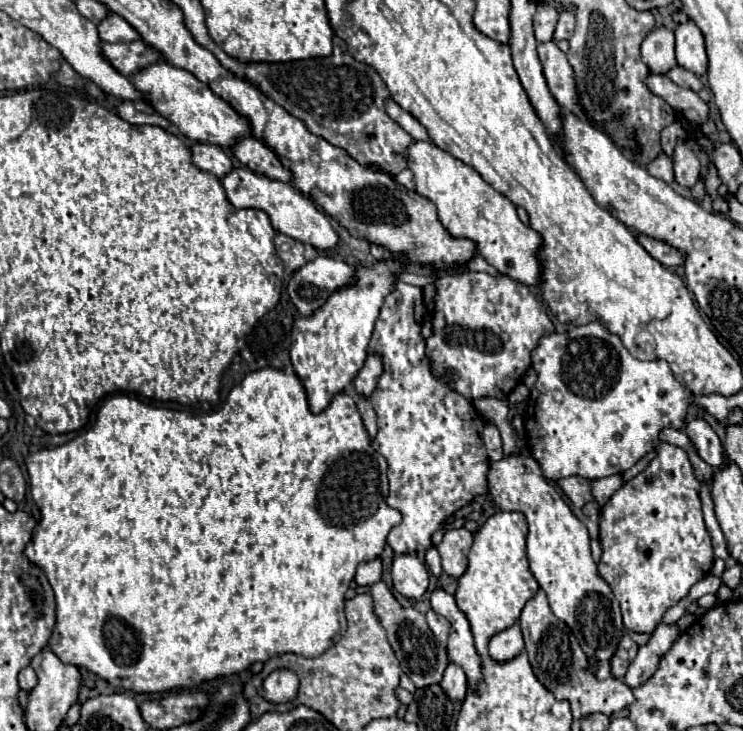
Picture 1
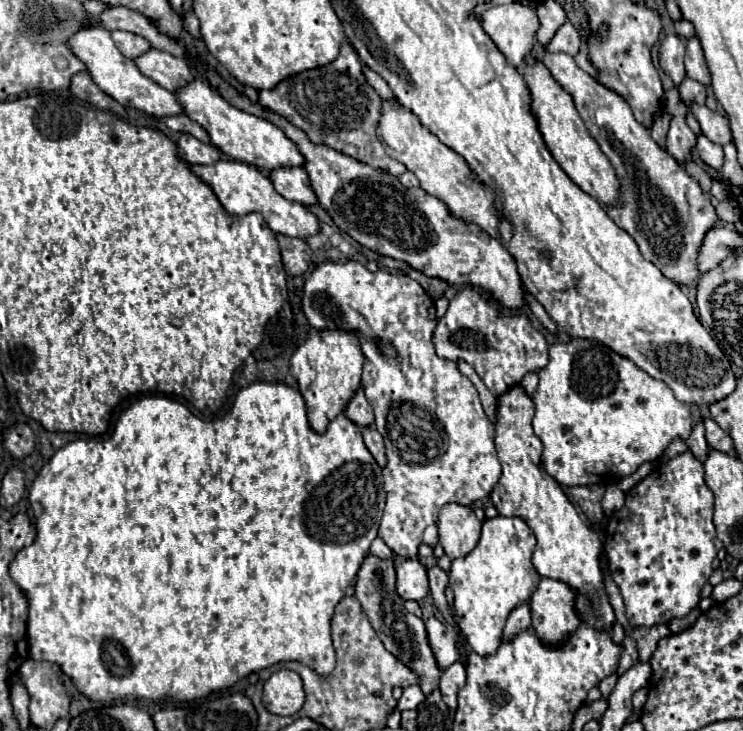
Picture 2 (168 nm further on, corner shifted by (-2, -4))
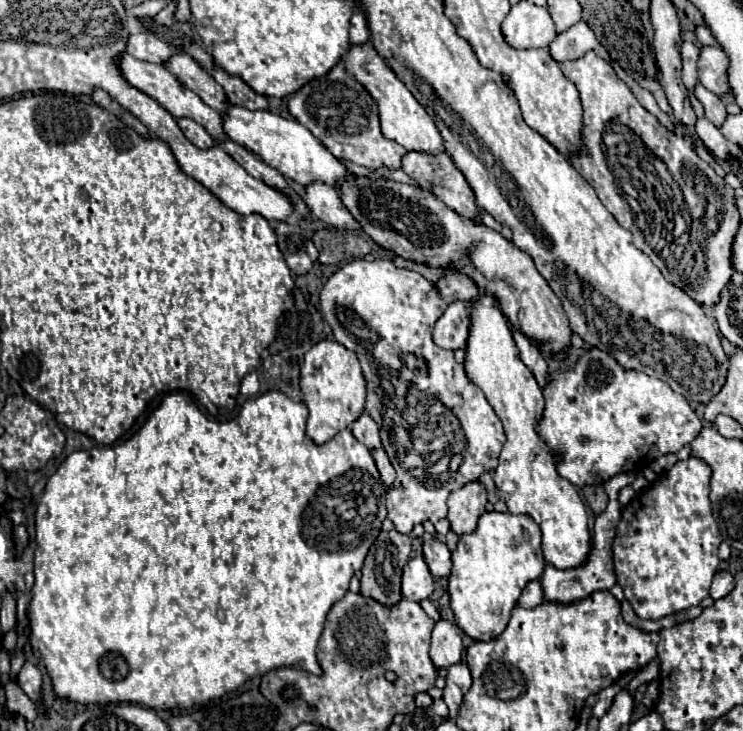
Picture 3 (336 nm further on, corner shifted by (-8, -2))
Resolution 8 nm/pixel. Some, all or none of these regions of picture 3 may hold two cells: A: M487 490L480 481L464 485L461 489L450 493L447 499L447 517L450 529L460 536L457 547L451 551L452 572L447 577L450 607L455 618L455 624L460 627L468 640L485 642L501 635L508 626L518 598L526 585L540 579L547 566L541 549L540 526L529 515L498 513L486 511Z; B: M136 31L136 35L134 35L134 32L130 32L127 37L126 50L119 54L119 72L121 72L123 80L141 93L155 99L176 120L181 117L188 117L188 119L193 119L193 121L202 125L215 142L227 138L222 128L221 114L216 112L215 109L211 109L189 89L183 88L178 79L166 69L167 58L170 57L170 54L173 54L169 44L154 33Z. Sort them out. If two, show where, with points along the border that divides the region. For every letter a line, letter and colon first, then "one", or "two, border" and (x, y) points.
A: two, border (486, 511), (479, 518), (472, 532), (464, 533), (460, 536)
B: two, border (125, 51), (141, 60), (164, 64)

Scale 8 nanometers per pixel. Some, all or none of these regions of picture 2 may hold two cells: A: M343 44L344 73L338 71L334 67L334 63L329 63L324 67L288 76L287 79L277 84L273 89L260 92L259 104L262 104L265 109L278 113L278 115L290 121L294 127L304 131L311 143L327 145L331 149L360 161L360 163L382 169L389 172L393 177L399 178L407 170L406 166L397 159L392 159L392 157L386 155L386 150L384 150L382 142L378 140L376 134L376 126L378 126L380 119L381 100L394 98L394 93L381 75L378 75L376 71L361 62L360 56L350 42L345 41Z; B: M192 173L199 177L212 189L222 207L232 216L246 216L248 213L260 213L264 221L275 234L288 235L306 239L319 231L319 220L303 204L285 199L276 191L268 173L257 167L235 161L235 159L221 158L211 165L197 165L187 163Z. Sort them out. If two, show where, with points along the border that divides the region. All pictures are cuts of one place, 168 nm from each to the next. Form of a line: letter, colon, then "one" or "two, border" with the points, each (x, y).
A: two, border (362, 63), (361, 67), (364, 78), (381, 99)
B: one

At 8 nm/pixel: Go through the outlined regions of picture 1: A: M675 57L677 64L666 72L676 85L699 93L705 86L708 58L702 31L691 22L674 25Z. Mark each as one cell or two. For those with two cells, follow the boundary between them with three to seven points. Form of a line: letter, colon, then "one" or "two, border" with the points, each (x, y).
A: two, border (676, 64), (689, 70), (702, 77)

